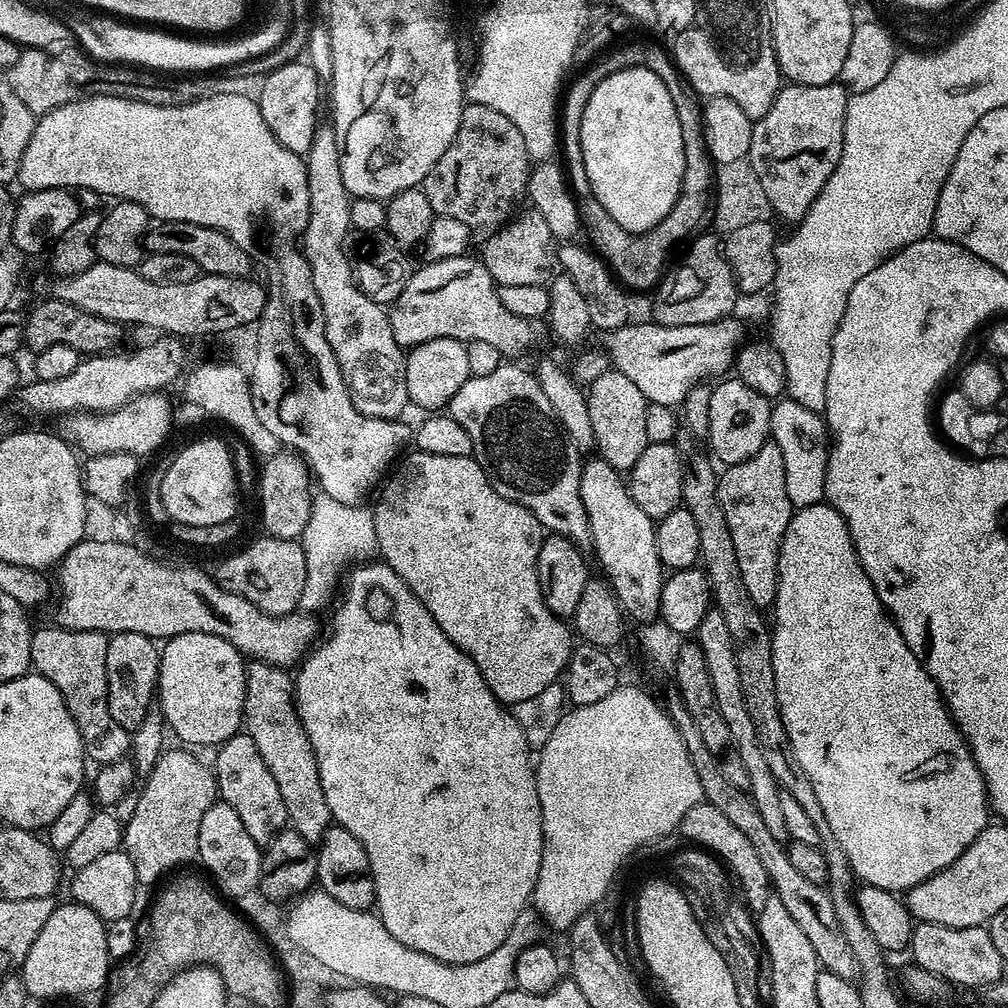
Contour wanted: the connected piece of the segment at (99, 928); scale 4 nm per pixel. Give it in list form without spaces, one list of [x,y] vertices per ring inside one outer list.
[[[75,902],[61,903],[46,918],[46,926],[34,938],[30,954],[22,962],[22,979],[29,997],[80,996],[105,987],[110,973],[105,921],[94,910]]]

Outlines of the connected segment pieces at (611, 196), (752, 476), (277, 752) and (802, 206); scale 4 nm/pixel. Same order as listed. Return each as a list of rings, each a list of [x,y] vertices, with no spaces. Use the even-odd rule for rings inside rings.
[[[630,67],[619,68],[614,74],[610,74],[606,78],[602,78],[602,82],[598,82],[594,86],[594,90],[590,94],[590,102],[586,102],[586,106],[582,110],[581,122],[581,150],[582,162],[585,163],[586,176],[589,179],[589,186],[591,188],[591,195],[596,197],[598,202],[606,208],[607,213],[622,226],[624,231],[633,233],[647,232],[652,227],[656,227],[669,214],[671,208],[674,206],[679,197],[680,187],[682,186],[683,178],[683,142],[681,125],[678,120],[678,113],[675,110],[675,102],[670,98],[670,92],[662,79],[657,76],[654,70],[646,67]]]
[[[769,442],[746,462],[729,464],[723,471],[716,481],[718,502],[722,506],[722,514],[726,514],[730,538],[734,538],[738,570],[742,570],[746,594],[750,594],[757,608],[771,609],[776,602],[780,543],[794,511],[790,494],[786,494],[786,466],[782,463],[782,450]]]
[[[253,658],[247,661],[244,673],[246,690],[242,724],[246,735],[254,738],[254,746],[258,746],[262,762],[266,762],[266,767],[278,785],[282,802],[286,802],[290,827],[302,834],[302,838],[319,842],[333,819],[330,806],[326,806],[326,794],[322,794],[316,755],[300,721],[300,711],[296,709],[293,677],[285,669]]]
[[[793,84],[781,87],[770,110],[752,126],[747,159],[756,168],[768,207],[784,220],[800,221],[834,174],[842,158],[844,115],[850,93],[843,84]]]

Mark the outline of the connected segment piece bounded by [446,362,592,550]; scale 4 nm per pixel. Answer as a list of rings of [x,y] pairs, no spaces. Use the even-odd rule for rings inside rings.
[[[500,362],[497,368],[489,372],[473,374],[466,382],[462,382],[458,394],[450,398],[446,409],[447,415],[462,426],[472,439],[472,456],[482,466],[486,478],[502,494],[502,498],[513,500],[529,508],[538,518],[541,529],[549,533],[564,536],[574,541],[576,547],[588,550],[592,547],[592,531],[586,518],[586,506],[582,502],[580,489],[580,469],[582,454],[570,442],[562,422],[558,422],[558,414],[554,414],[554,406],[550,406],[550,398],[542,394],[542,386],[531,371],[519,368],[516,362]]]

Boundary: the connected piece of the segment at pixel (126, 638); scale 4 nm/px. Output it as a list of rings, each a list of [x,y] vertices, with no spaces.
[[[117,632],[109,639],[106,650],[106,678],[108,679],[108,701],[110,702],[110,714],[114,714],[114,722],[118,726],[133,730],[139,726],[146,716],[149,707],[154,704],[154,697],[158,692],[160,679],[160,648],[157,641],[149,636],[134,634],[133,632]]]

